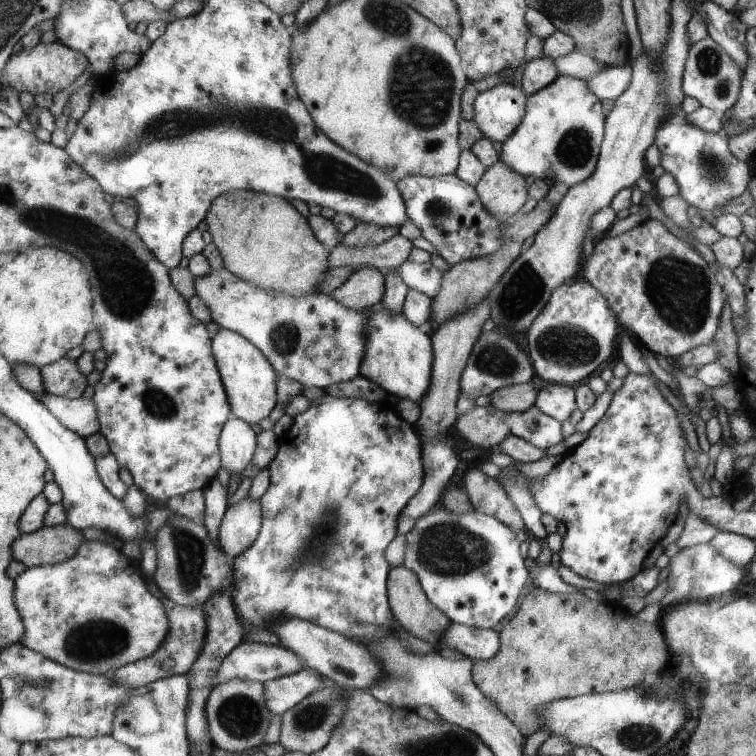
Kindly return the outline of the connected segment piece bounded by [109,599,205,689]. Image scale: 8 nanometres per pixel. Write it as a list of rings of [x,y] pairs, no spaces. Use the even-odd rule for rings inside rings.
[[[167,599],[167,618],[171,618],[169,622],[169,633],[166,634],[165,641],[155,649],[149,657],[139,659],[138,661],[120,666],[111,672],[109,678],[113,678],[119,686],[135,689],[138,686],[162,679],[171,675],[184,674],[193,660],[197,657],[202,638],[205,634],[205,616],[199,608],[183,608],[177,606],[174,602]]]

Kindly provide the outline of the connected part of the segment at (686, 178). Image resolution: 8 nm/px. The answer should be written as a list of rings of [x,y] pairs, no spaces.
[[[679,106],[658,128],[653,144],[660,152],[659,165],[678,184],[678,195],[688,206],[698,210],[702,225],[713,226],[714,220],[722,214],[719,208],[732,197],[739,196],[746,189],[749,179],[745,161],[731,155],[727,147],[727,136],[720,132],[707,132],[693,126]]]

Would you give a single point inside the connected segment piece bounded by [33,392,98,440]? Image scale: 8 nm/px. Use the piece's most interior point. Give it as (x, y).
(79, 415)

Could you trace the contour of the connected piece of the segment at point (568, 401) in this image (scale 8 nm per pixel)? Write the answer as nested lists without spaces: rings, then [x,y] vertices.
[[[550,383],[536,394],[534,405],[539,412],[558,420],[560,423],[575,410],[574,387]]]

